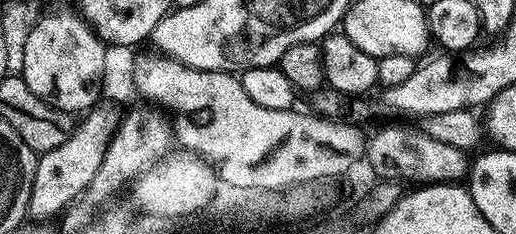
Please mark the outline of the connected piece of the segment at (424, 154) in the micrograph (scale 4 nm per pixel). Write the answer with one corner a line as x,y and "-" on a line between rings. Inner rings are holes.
384,128
376,133
373,137
369,137
366,151
364,153
365,163
370,163
370,168
375,172
375,177
390,178
394,175
399,176
402,180
415,180
413,183
418,186
427,186
430,184
454,184
462,182
468,176
468,156
461,148
446,145
444,142
434,141
430,136
425,134
414,134
402,128

